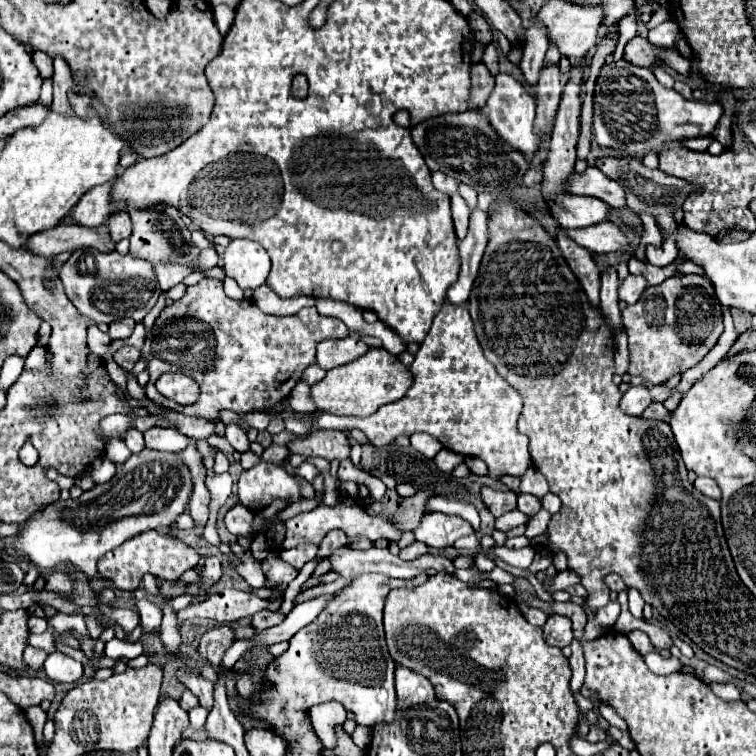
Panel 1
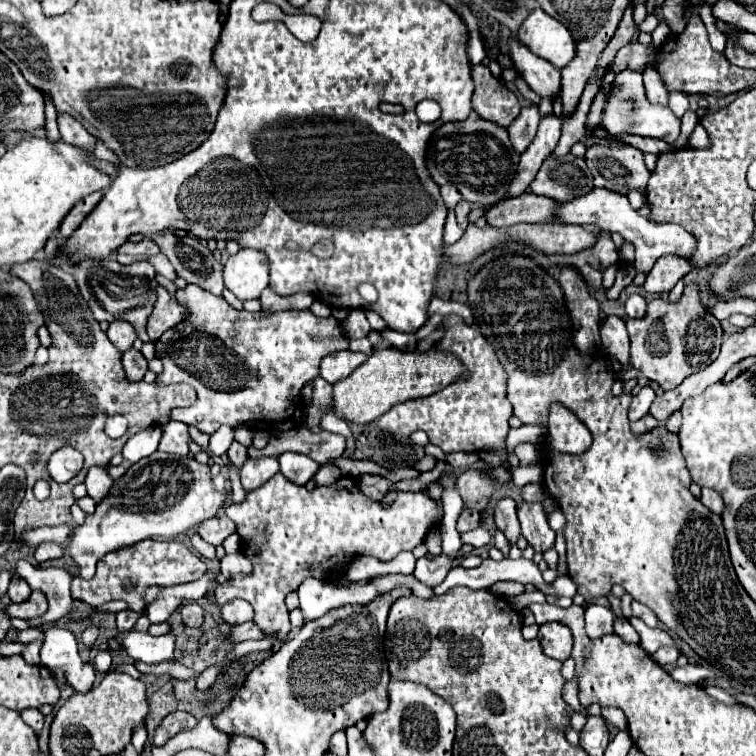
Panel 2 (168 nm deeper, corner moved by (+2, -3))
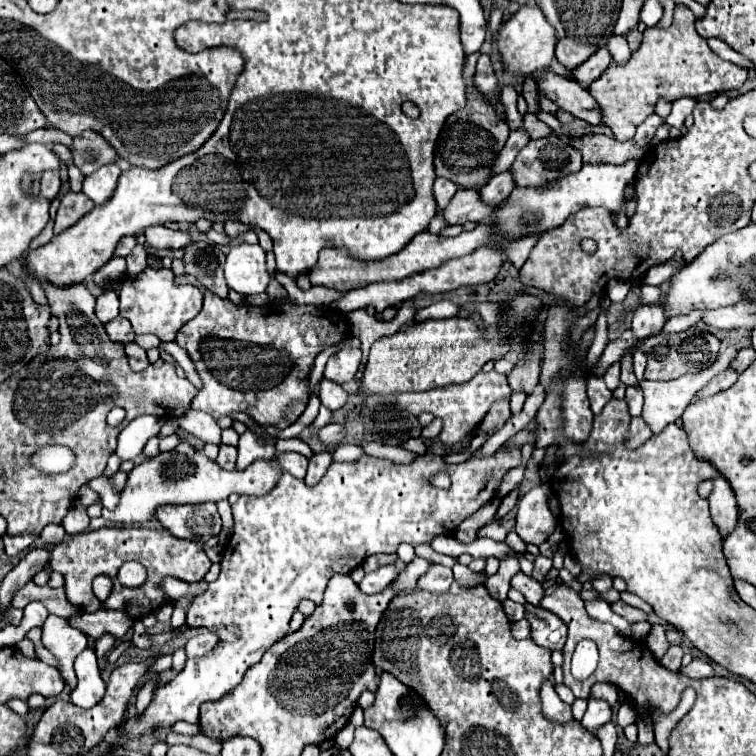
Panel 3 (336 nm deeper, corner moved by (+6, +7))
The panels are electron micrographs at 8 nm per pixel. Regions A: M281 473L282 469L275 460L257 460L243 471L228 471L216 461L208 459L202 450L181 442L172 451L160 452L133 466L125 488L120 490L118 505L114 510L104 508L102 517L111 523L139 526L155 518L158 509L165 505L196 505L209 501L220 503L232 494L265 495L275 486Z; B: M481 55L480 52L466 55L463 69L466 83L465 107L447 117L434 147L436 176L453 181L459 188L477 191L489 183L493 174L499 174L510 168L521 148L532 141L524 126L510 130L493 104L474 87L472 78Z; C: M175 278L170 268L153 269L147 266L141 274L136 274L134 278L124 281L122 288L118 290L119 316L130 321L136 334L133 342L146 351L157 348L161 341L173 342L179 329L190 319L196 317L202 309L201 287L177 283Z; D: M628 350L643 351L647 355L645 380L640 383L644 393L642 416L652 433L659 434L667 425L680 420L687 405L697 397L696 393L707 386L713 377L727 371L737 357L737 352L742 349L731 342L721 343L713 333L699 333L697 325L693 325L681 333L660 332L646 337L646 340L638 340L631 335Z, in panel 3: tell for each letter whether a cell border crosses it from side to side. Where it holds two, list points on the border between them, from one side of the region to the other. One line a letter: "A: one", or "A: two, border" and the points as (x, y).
A: one
B: two, border (510, 130), (495, 160), (493, 173)
C: two, border (136, 334), (151, 332), (160, 341)
D: two, border (721, 343), (717, 356), (708, 366), (701, 370), (685, 372), (671, 380), (645, 380)

